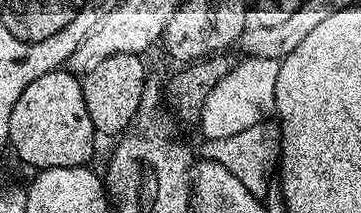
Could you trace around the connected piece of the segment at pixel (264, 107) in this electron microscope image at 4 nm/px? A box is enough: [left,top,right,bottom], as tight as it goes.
[197,57,280,141]

